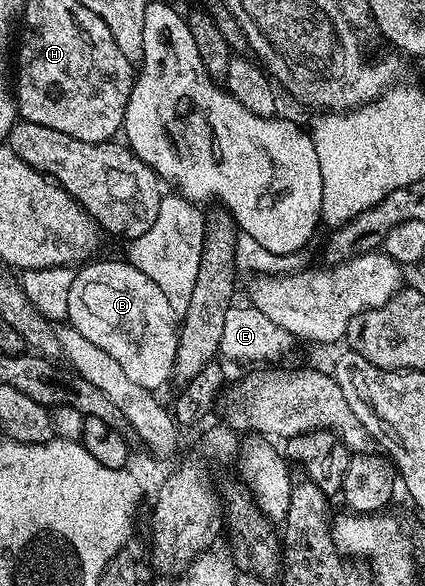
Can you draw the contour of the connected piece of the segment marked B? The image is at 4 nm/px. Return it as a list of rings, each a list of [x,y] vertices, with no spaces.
[[[90,261],[82,265],[74,273],[70,296],[67,297],[67,322],[74,326],[92,344],[107,352],[112,360],[120,365],[129,380],[152,392],[159,391],[161,385],[173,376],[175,364],[179,322],[175,317],[171,304],[167,304],[167,296],[155,284],[155,280],[147,277],[142,270],[133,266],[132,262],[97,262]]]

